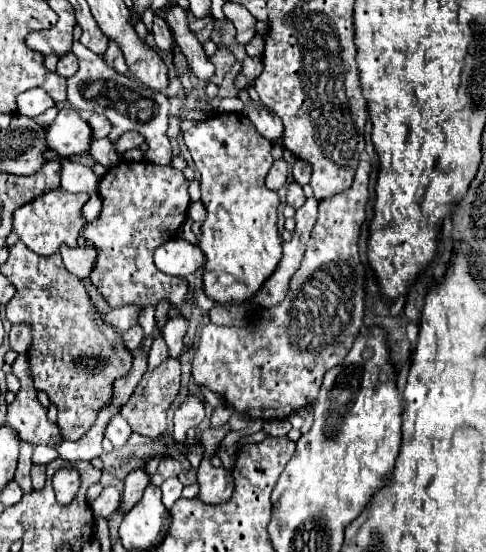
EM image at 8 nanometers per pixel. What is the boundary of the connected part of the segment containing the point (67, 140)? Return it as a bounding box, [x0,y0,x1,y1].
[44,108,90,156]

